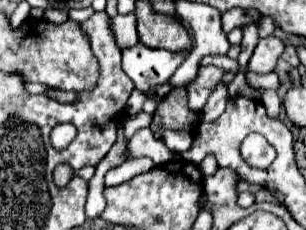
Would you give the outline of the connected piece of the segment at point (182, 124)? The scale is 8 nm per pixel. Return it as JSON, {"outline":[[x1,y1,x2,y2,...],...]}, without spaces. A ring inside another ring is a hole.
{"outline":[[179,87,161,99,161,103,153,115,151,129,153,129,155,137,161,139,157,133,159,125,169,127,169,129,191,131,197,123,199,123,199,115,187,107,187,91,183,87]]}

